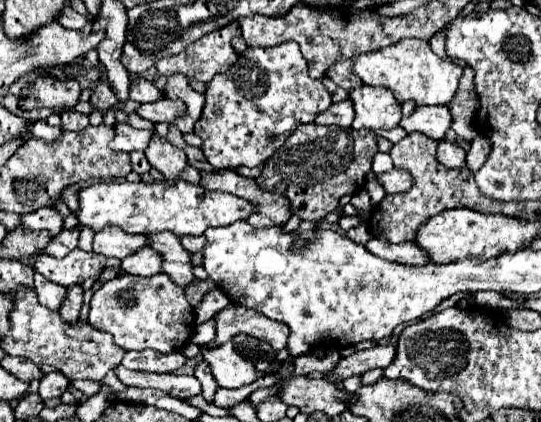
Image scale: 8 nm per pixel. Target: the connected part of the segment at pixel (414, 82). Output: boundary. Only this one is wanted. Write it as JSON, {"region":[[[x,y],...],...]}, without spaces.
{"region":[[[404,38],[392,46],[360,54],[354,60],[354,74],[370,86],[386,86],[394,92],[394,98],[402,104],[414,100],[416,104],[448,104],[458,88],[458,78],[462,76],[462,66],[442,60],[430,50],[428,42]]]}

